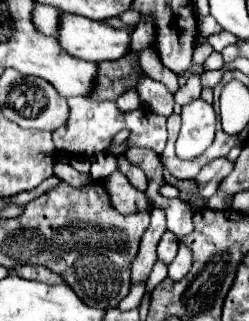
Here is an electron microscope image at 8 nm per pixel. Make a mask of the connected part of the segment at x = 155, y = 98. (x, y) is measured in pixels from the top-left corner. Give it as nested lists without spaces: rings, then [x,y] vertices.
[[[144,76],[138,84],[140,84],[138,94],[140,94],[140,100],[144,106],[148,106],[152,112],[162,114],[162,116],[172,114],[174,94],[162,82],[156,82],[156,80]]]

